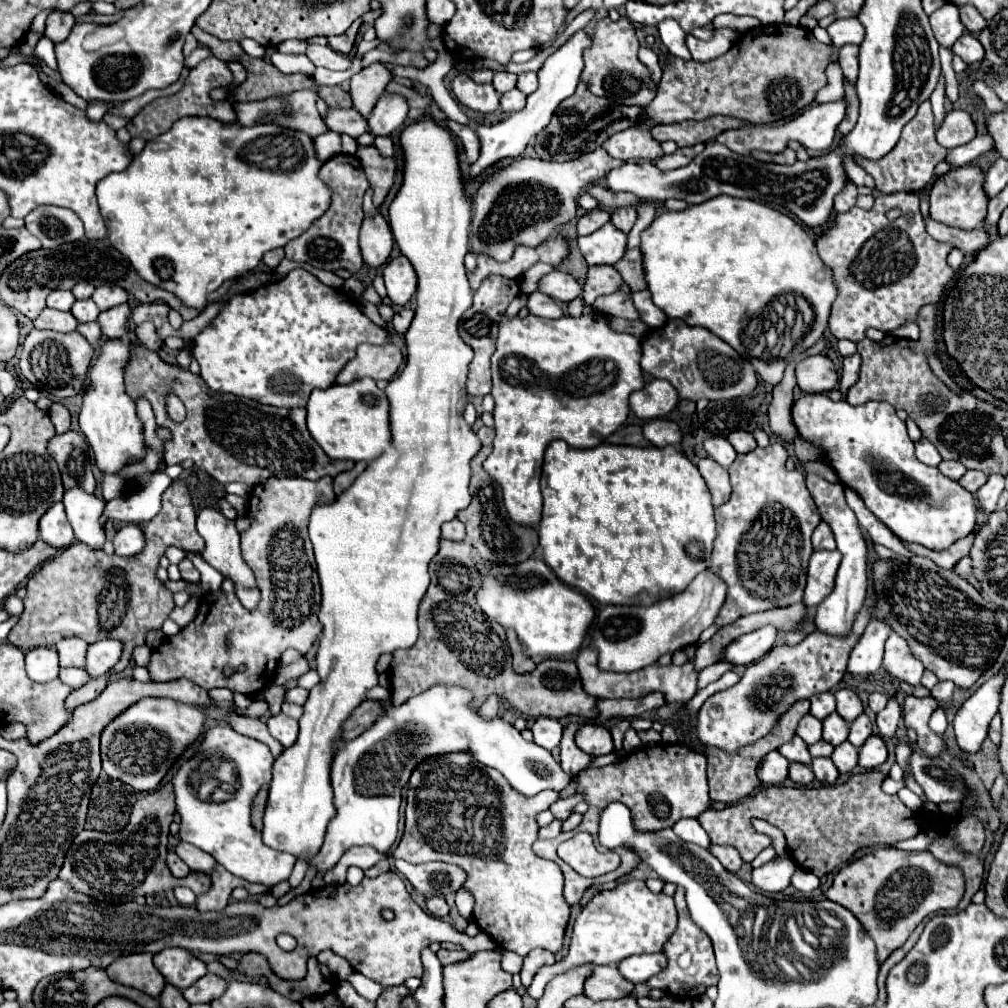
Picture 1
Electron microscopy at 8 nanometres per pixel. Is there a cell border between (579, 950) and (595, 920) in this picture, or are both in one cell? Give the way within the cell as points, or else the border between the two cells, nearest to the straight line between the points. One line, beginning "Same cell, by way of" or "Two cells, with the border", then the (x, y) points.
Same cell, by way of (587, 936)

